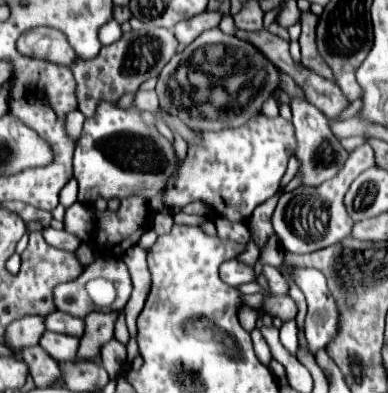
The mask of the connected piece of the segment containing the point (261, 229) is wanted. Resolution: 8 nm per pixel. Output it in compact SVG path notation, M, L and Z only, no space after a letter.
M280 186L276 194L268 201L264 201L264 205L258 205L252 213L252 217L248 219L248 227L252 237L256 237L256 245L264 245L264 241L272 235L272 225L270 225L270 217L274 212L274 205L278 202L278 197L282 193L283 186Z

